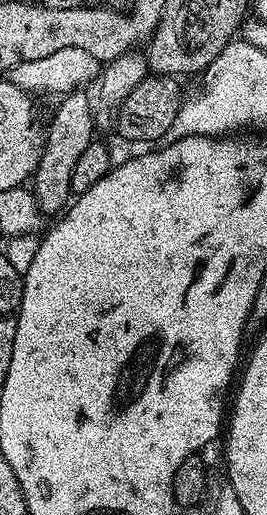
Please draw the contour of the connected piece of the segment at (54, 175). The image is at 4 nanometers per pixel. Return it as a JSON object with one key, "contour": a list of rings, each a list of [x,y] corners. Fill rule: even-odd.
{"contour":[[[84,92],[63,95],[59,99],[60,107],[52,114],[52,123],[46,126],[44,152],[40,157],[40,164],[34,175],[34,183],[36,182],[36,186],[34,185],[36,202],[45,215],[59,215],[69,205],[70,195],[72,194],[70,176],[73,175],[76,161],[81,158],[82,152],[86,149],[86,144],[94,141],[94,134],[92,134],[92,130],[94,131],[94,102],[93,99],[88,99],[86,95],[87,93]]]}

